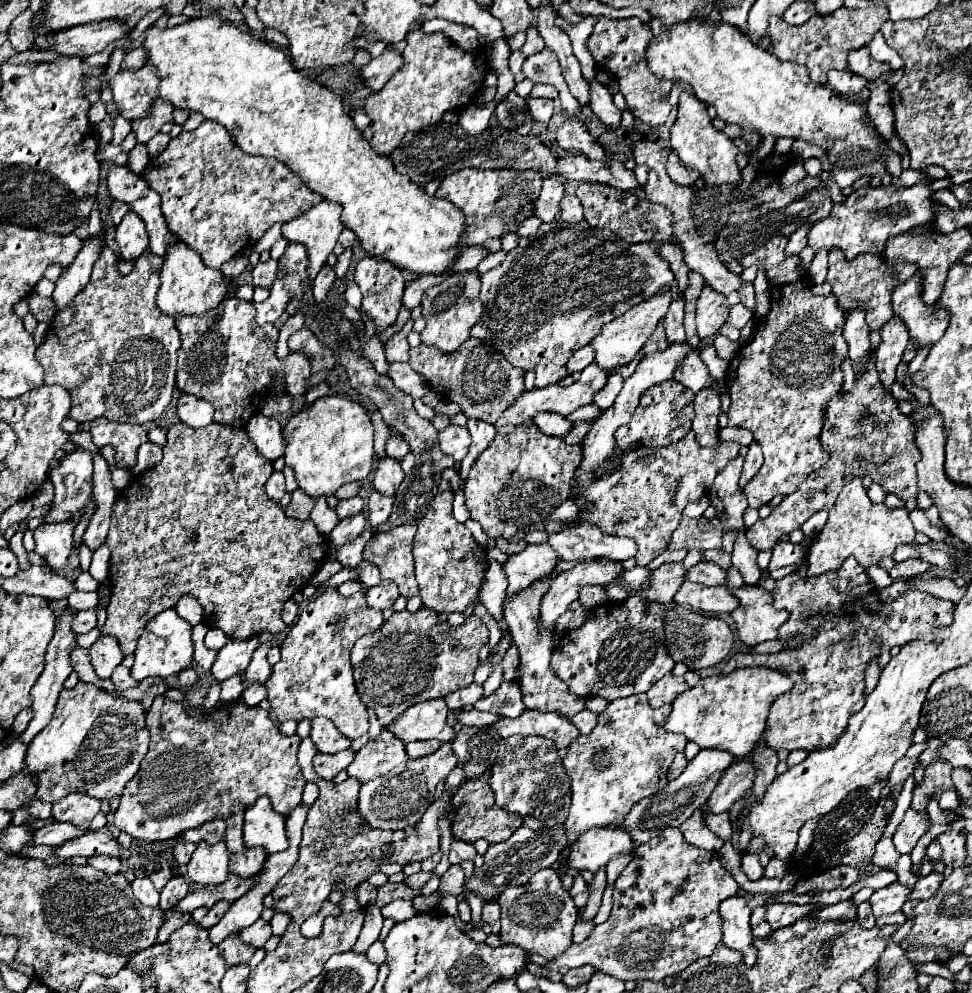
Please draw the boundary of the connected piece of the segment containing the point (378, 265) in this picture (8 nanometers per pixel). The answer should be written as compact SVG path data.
M365 256L355 266L355 282L359 284L359 288L363 292L363 304L361 304L363 312L375 322L377 334L385 332L389 326L395 324L399 308L401 308L401 298L403 298L403 288L405 288L403 272L387 260L381 260L381 258L369 260L369 256Z

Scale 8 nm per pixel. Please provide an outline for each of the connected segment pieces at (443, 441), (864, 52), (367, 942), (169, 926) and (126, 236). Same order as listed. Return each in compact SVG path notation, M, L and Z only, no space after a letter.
M449 424L445 430L439 432L439 448L445 454L453 456L457 462L465 458L469 444L471 444L471 436L469 436L469 430L465 426Z
M865 46L865 48L859 48L849 54L849 70L859 76L865 76L867 80L877 80L883 72L889 70L889 66L871 58L869 48Z
M377 910L377 912L365 912L365 926L363 926L363 930L361 930L361 934L359 934L359 940L357 940L357 944L353 946L353 950L355 952L367 952L367 948L379 938L379 934L381 934L381 928L383 928L383 914Z
M170 912L168 914L166 924L164 924L158 932L156 944L166 942L169 936L182 927L186 922L192 919L191 913L180 914Z
M127 212L123 222L115 228L115 240L119 244L123 260L137 260L149 246L149 236L143 220L135 212Z

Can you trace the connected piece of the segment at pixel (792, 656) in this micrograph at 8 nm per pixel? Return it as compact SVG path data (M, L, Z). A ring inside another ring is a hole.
M855 558L843 562L837 572L815 578L789 574L777 580L771 596L779 610L791 614L779 628L777 640L787 644L801 632L801 646L789 646L769 656L735 654L725 664L723 674L731 674L737 668L769 664L769 668L787 674L795 682L793 690L775 700L773 712L769 714L765 742L773 750L803 748L813 752L823 746L833 746L845 732L849 718L863 708L865 668L873 658L881 656L881 646L891 650L893 646L905 646L913 640L933 642L933 630L951 626L955 610L953 602L927 592L907 592L897 600L881 602L877 588L869 584L865 570Z

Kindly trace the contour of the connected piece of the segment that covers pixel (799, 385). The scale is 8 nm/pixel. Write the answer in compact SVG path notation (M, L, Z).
M775 234L761 248L757 248L749 256L745 256L745 260L741 260L743 266L755 266L761 262L761 266L765 268L768 282L773 283L770 286L771 310L759 322L753 340L745 344L743 348L739 348L735 358L729 362L729 370L727 370L727 390L731 396L731 410L727 414L729 426L751 430L765 454L763 468L743 488L749 500L749 506L757 510L761 506L767 506L777 494L781 496L793 494L811 472L819 470L827 462L827 454L823 454L823 448L819 442L823 406L827 398L831 398L833 394L841 390L841 384L843 384L841 362L847 356L847 342L843 338L843 324L845 324L843 308L839 306L833 294L815 296L811 293L810 284L805 281L809 275L807 270L800 267L799 256L785 254L787 240L789 240L787 236Z

